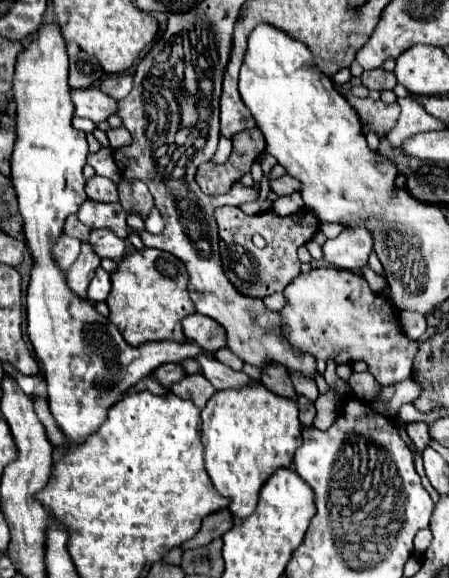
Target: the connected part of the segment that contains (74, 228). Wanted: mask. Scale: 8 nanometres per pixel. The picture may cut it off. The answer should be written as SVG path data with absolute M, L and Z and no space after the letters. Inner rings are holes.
M70 215L70 217L66 219L64 233L66 233L66 235L70 235L70 237L76 237L76 239L80 239L80 241L86 241L86 239L88 239L88 235L90 235L90 229L88 229L88 227L84 227L84 223L80 223L76 215Z

